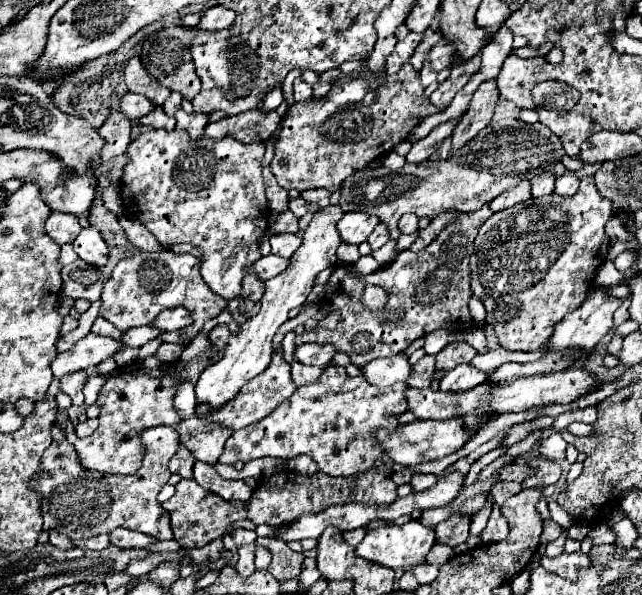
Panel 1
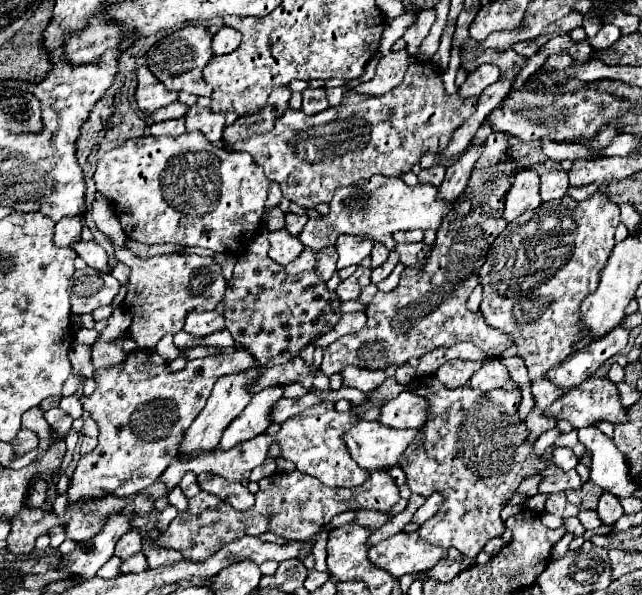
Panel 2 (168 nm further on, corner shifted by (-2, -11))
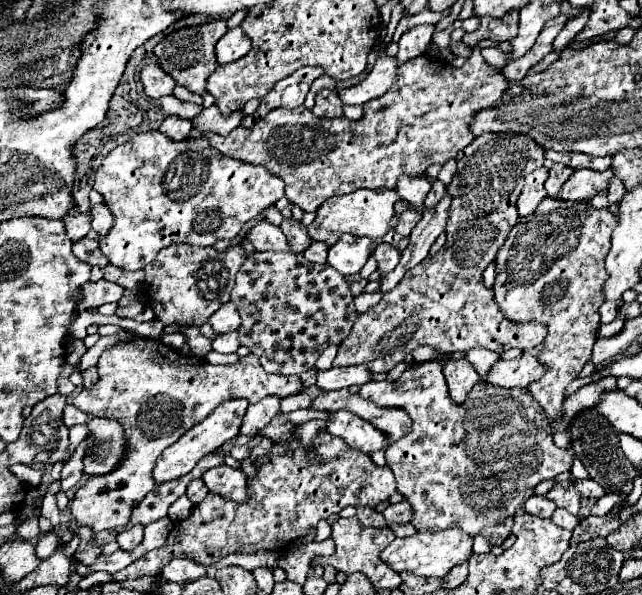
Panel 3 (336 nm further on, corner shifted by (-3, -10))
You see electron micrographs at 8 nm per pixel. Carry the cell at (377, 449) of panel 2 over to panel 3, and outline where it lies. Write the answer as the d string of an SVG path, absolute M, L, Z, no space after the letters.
M335 411L327 421L327 431L343 439L351 449L371 455L373 451L385 449L389 445L387 435L373 427L371 423L359 419L351 411Z

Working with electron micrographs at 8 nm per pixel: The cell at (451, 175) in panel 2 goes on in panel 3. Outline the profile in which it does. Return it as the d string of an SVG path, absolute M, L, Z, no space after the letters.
M445 193L445 197L435 207L423 211L421 221L417 223L417 227L409 235L411 243L403 251L399 265L393 271L381 275L381 291L393 289L409 269L413 269L417 263L421 263L427 257L433 241L445 231L451 201L453 201L453 197L449 193Z

